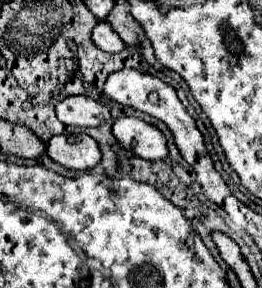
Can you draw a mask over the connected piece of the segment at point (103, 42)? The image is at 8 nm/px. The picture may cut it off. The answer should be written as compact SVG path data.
M99 22L93 28L93 42L103 50L103 52L121 52L125 48L123 40L119 38L119 34L107 24L107 22Z

